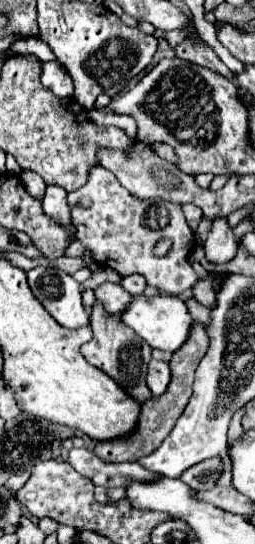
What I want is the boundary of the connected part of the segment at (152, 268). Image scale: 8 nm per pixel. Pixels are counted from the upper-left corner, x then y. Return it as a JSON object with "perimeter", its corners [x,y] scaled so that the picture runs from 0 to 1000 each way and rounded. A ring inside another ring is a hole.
{"perimeter":[[[408,307],[369,311],[329,344],[267,355],[267,373],[282,377],[298,439],[329,447],[384,487],[431,491],[463,506],[549,502],[580,524],[612,528],[643,542],[706,542],[706,535],[745,531],[776,517],[769,498],[737,483],[761,454],[761,432],[729,414],[706,377],[635,366],[541,366]],[[329,358],[361,366],[353,384],[298,381],[306,366]],[[620,436],[675,439],[682,458],[667,461],[667,472],[604,472],[604,443],[620,443]]]}

